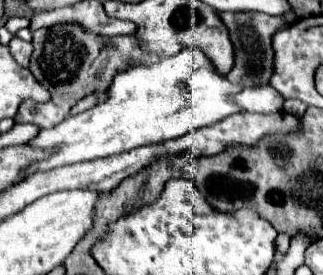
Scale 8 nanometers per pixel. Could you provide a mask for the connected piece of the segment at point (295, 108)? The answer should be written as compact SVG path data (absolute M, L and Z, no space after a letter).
M296 99L285 100L283 104L284 112L289 112L297 117L301 117L305 113L306 109L307 105L304 102Z

